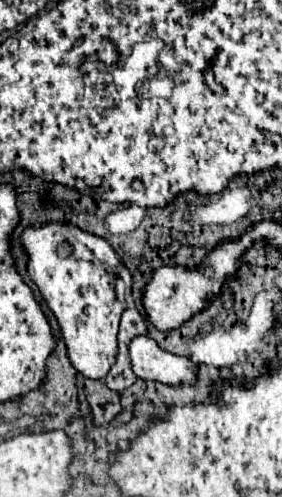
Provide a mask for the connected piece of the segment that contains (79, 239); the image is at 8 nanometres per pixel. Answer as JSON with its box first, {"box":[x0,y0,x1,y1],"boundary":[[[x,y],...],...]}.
{"box":[21,224,131,380],"boundary":[[[43,224],[39,228],[27,226],[21,234],[21,246],[27,254],[27,272],[31,280],[39,286],[41,296],[45,298],[47,306],[53,310],[61,336],[67,344],[67,354],[71,358],[71,364],[87,378],[103,380],[109,372],[109,368],[115,364],[119,346],[117,346],[117,332],[119,332],[119,320],[123,310],[113,308],[113,304],[127,304],[127,296],[131,294],[131,274],[117,258],[115,250],[105,238],[99,238],[95,234],[89,234],[75,224]]]}

